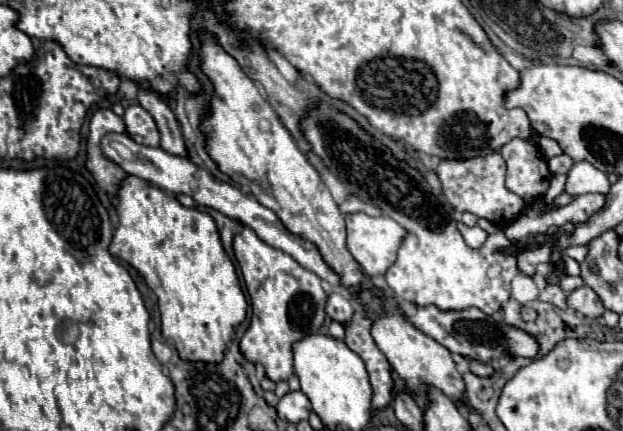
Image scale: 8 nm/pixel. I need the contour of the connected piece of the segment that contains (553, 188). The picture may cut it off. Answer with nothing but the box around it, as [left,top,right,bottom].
[540,175,566,203]

